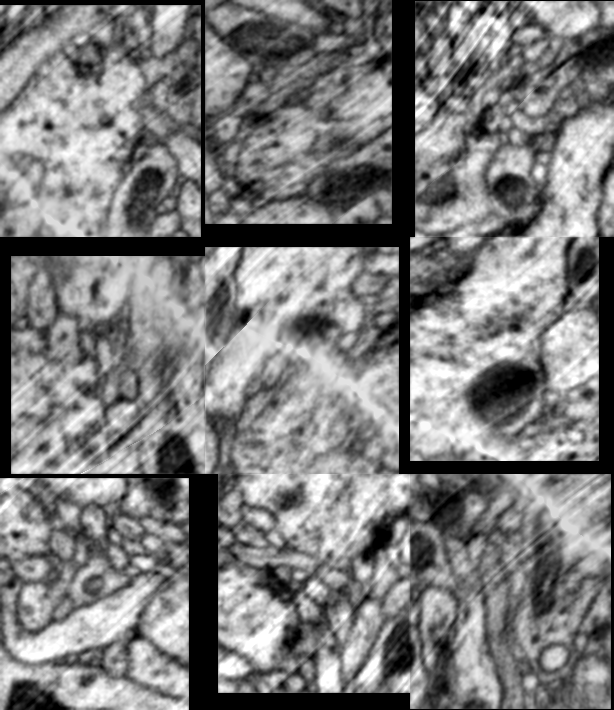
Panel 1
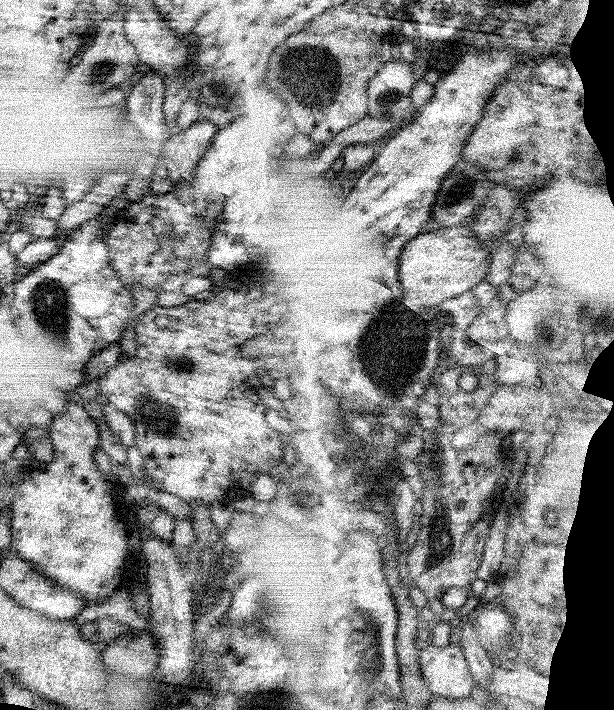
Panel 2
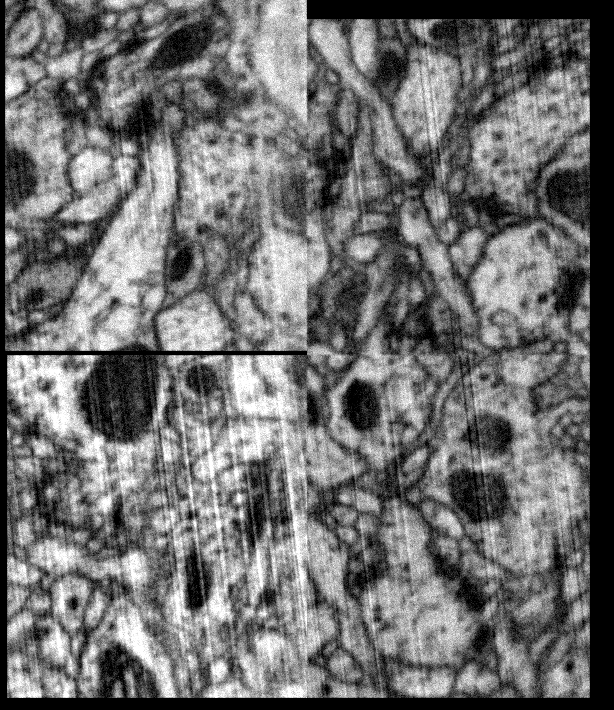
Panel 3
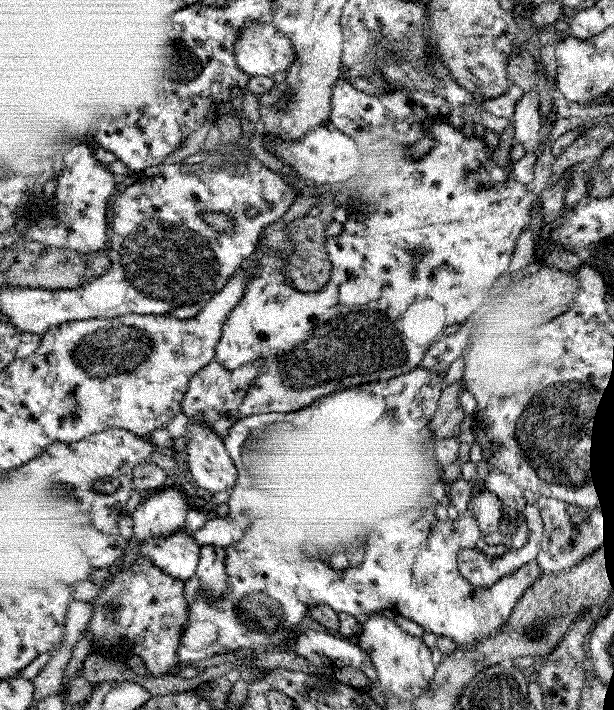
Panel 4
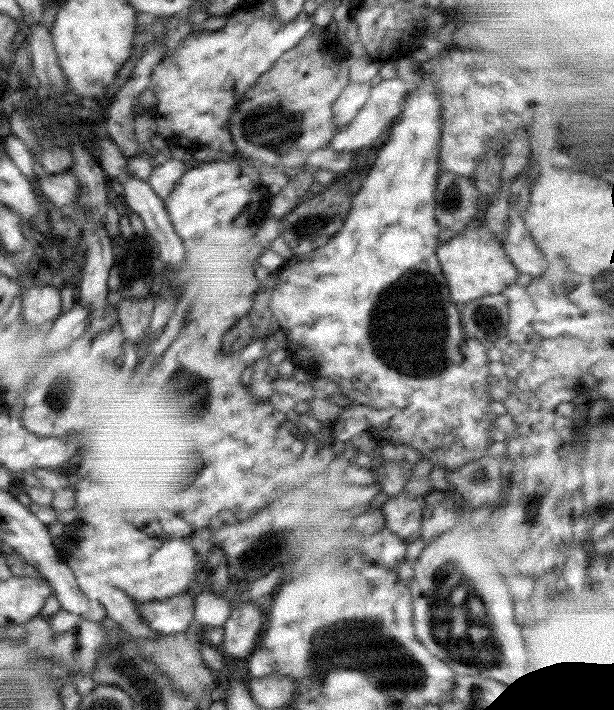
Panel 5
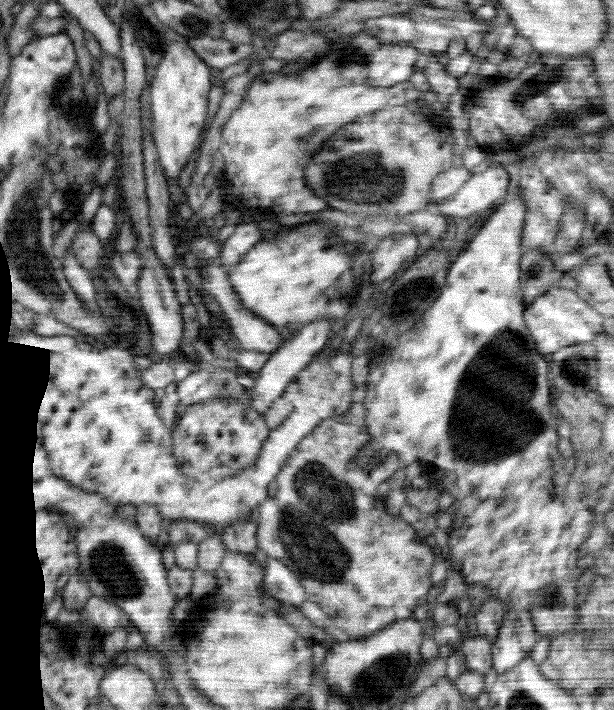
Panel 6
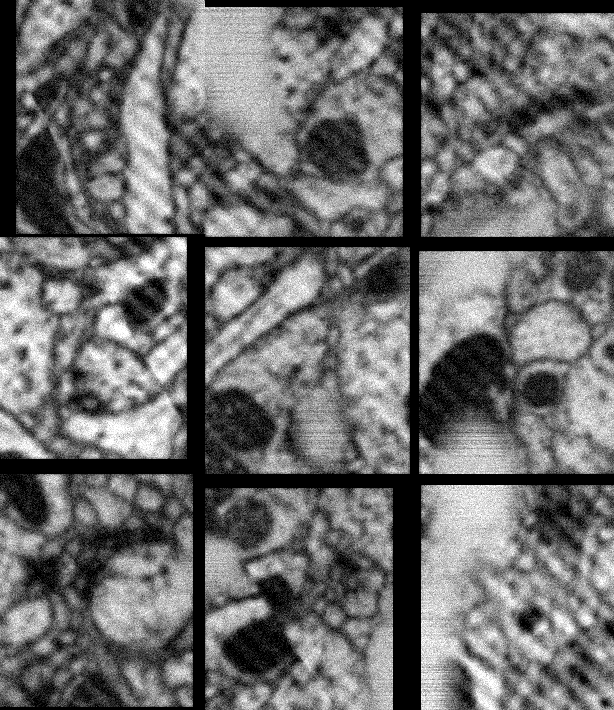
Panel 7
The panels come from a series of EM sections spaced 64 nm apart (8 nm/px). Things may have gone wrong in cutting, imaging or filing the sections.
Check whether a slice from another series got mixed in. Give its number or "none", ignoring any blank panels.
4

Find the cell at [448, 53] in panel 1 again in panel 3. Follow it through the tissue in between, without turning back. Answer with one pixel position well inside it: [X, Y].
[27, 33]

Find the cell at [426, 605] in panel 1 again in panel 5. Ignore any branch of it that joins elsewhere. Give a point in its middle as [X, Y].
[405, 512]

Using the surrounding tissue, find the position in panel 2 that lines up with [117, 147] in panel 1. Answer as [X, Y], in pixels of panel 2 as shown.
[71, 37]

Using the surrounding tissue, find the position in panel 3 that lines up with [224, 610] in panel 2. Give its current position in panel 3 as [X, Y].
[563, 654]

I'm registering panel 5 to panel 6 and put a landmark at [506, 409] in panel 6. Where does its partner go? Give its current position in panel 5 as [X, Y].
[421, 342]

